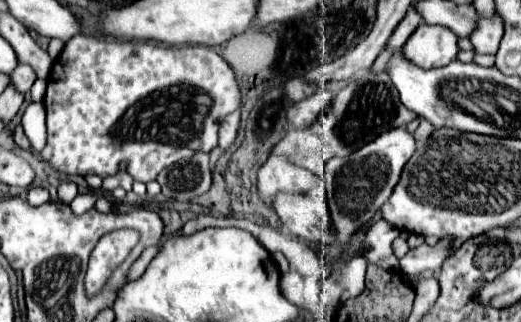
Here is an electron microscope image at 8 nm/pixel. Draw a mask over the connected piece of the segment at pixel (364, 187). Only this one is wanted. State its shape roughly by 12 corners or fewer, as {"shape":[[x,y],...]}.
{"shape":[[389,129],[325,171],[337,245],[389,199],[415,153]]}

